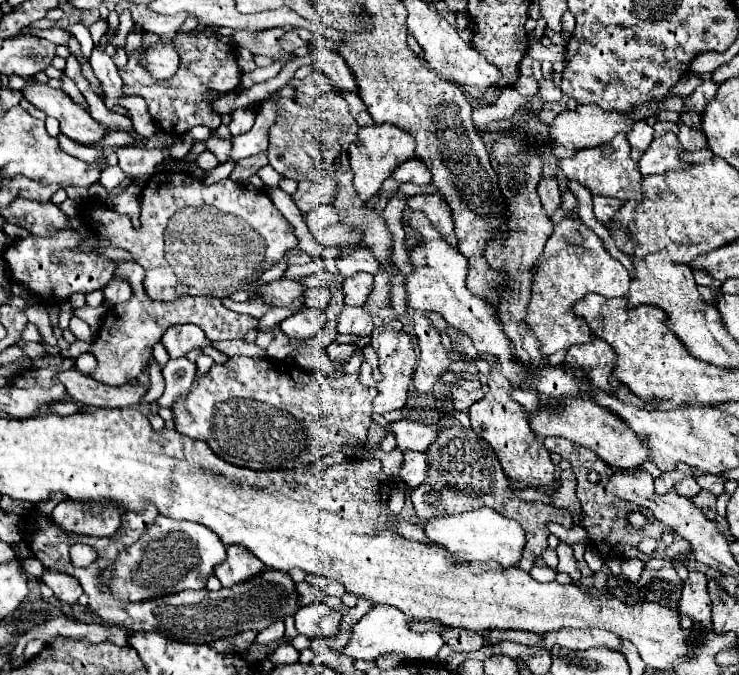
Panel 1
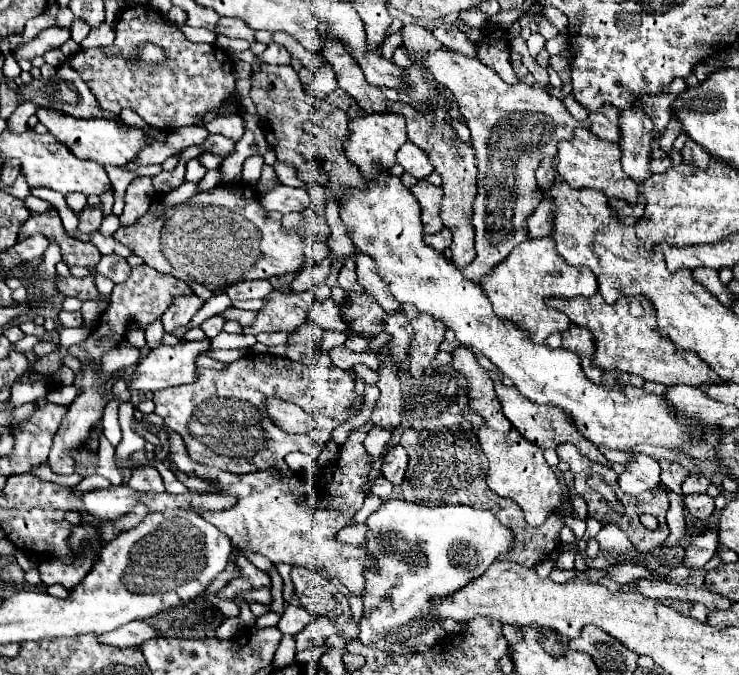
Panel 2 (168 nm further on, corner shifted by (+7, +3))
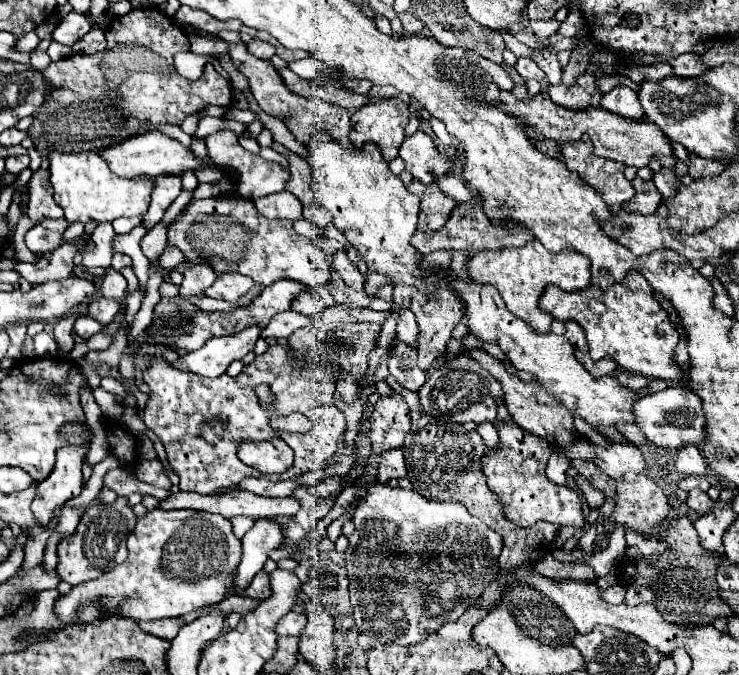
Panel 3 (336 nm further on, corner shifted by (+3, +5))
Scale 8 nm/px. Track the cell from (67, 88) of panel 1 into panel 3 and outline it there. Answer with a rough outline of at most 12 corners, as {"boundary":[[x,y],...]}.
{"boundary":[[31,52],[31,66],[45,70],[51,58],[47,52]]}

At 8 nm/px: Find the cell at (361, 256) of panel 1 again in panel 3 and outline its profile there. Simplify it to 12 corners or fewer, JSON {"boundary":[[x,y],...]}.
{"boundary":[[409,308],[397,312],[397,340],[417,348],[419,328]]}

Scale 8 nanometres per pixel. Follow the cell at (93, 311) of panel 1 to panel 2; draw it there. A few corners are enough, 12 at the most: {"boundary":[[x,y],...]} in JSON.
{"boundary":[[59,312],[59,322],[65,328],[83,324],[81,312]]}

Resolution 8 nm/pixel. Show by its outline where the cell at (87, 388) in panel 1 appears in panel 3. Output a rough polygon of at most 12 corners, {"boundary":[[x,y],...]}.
{"boundary":[[263,328],[209,338],[179,358],[177,370],[221,376],[231,362],[253,350]]}

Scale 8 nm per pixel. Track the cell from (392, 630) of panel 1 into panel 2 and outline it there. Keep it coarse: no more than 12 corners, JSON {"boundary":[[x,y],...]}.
{"boundary":[[389,500],[367,518],[357,640],[427,654],[431,596],[515,542],[491,510]]}

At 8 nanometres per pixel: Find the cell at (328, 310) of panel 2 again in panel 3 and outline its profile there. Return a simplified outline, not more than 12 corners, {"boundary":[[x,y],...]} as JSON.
{"boundary":[[311,290],[295,296],[291,310],[305,316],[323,312],[321,298]]}

